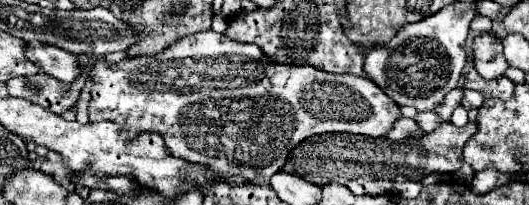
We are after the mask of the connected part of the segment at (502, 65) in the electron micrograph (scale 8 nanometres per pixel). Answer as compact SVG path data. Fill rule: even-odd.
M480 34L474 38L472 60L476 72L486 80L502 76L508 68L506 58L502 54L502 42L490 34Z

